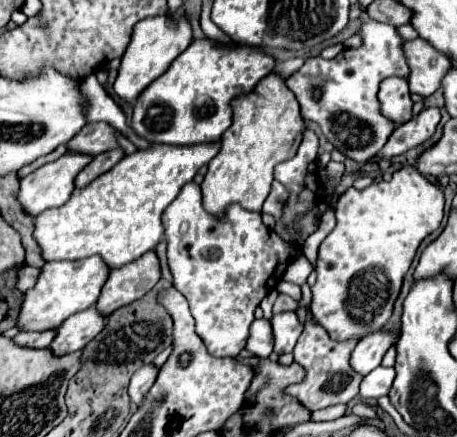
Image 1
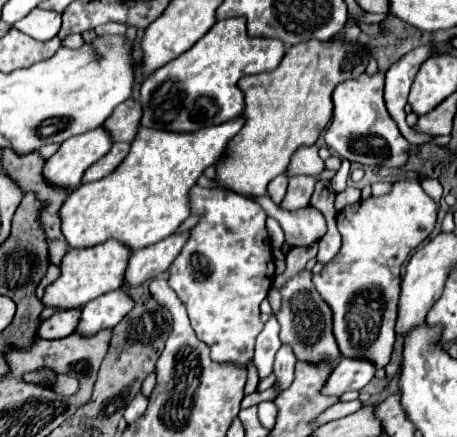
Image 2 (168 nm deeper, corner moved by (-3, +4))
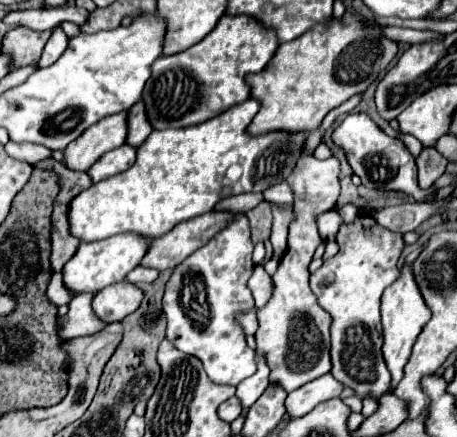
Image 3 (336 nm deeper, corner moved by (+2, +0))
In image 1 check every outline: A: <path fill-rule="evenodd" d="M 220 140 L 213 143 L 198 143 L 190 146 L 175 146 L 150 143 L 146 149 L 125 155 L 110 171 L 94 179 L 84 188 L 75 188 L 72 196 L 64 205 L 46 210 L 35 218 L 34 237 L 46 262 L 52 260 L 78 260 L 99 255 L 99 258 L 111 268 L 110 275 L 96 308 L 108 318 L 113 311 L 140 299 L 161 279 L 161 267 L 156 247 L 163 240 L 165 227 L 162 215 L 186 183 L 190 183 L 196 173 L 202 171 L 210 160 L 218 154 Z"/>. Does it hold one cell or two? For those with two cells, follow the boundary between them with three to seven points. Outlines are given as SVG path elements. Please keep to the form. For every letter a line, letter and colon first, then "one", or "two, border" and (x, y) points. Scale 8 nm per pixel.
A: two, border (154, 250), (150, 249), (132, 261), (111, 270)

